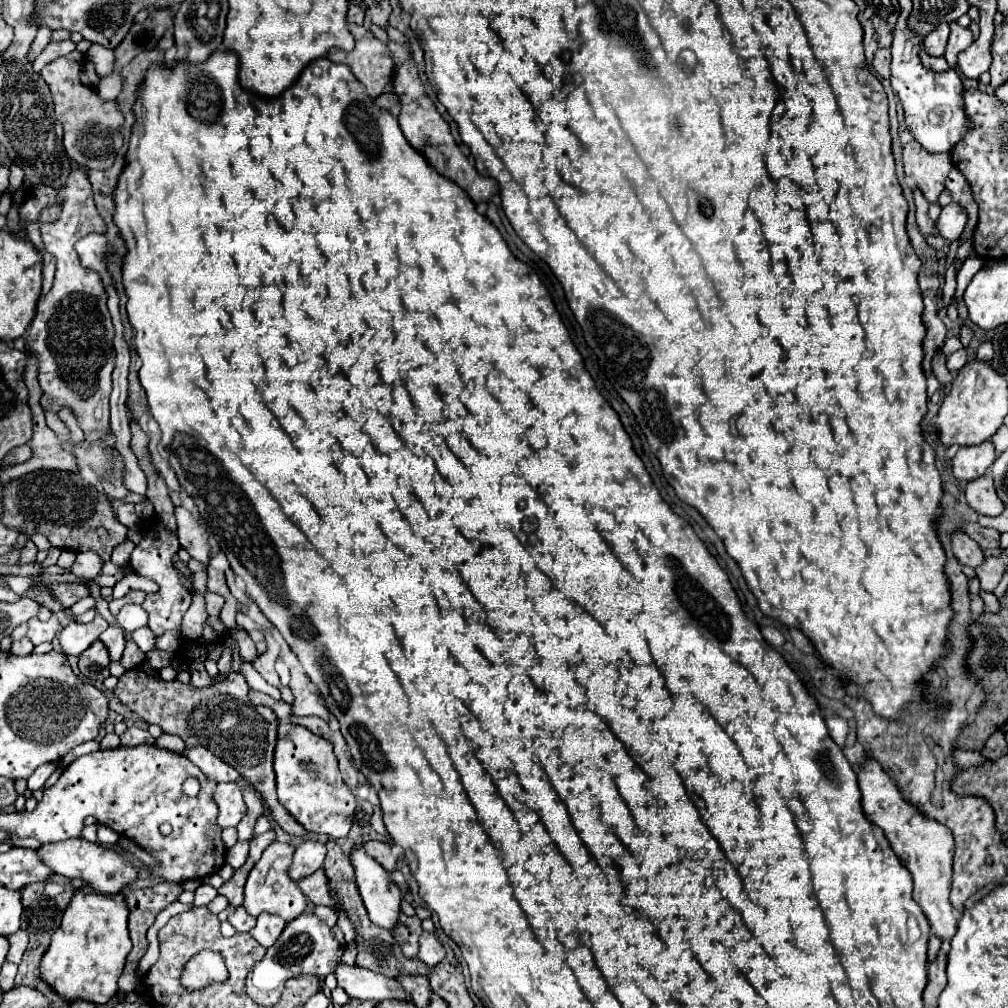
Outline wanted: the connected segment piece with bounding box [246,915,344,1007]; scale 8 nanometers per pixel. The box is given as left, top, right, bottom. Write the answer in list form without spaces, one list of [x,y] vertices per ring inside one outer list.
[[[300,915],[286,925],[276,945],[268,947],[264,959],[252,967],[252,985],[246,985],[246,993],[258,1005],[274,1007],[278,997],[282,995],[284,983],[290,977],[298,977],[302,973],[314,973],[318,977],[326,977],[328,973],[332,973],[332,965],[336,965],[342,953],[344,949],[324,923],[316,921],[314,915]]]

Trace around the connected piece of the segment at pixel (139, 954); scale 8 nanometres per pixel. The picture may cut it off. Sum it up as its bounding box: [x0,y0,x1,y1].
[126,883,174,962]

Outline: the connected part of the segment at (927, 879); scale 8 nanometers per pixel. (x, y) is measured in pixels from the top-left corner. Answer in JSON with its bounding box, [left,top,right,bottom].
[856,759,958,941]

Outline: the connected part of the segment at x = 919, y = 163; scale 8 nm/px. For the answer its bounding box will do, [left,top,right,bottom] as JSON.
[904,141,952,203]

